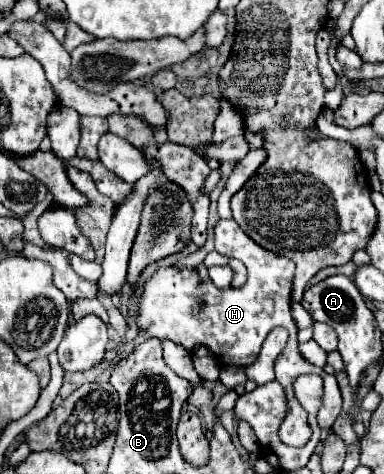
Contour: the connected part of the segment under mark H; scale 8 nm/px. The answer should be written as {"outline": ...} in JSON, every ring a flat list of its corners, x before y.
{"outline":[[232,218,220,219,214,225,214,243,216,251,220,251,226,257,234,257,246,265,248,281,240,289,234,287,218,289,212,285,212,281,202,281,194,267,160,267,144,283,144,291,138,301,138,329,140,333,146,333,156,339,170,339,182,345,188,353,192,353,194,347,202,345,216,357,220,367,226,365,248,367,256,361,266,335,276,327,284,327,288,331,288,343,284,351,278,355,274,367,276,381,284,387,288,399,286,419,280,425,280,441,288,443,290,447,304,447,312,437,312,429,308,427,306,411,294,397,292,381,302,373,318,373,324,379,324,401,318,411,318,423,322,429,330,429,336,417,340,415,342,395,336,377,308,363,298,351,298,339,296,339,298,327,290,313,290,287,292,287,294,263,272,251,264,251]]}

